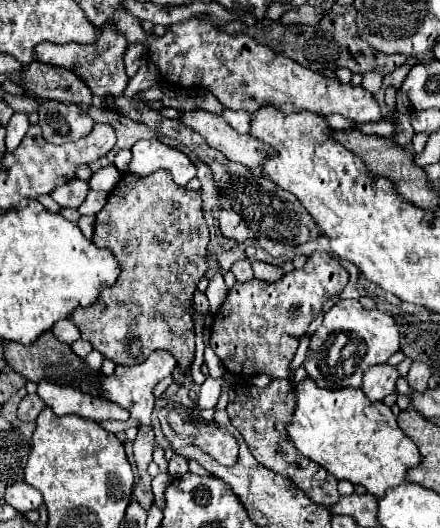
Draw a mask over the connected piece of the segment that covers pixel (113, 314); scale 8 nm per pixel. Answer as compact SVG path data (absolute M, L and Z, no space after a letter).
M158 170L152 176L136 176L130 172L124 174L110 190L106 206L96 214L92 236L94 244L110 250L116 260L120 260L122 272L118 282L106 288L94 306L78 308L78 312L70 318L80 328L82 338L88 340L104 358L110 358L116 364L134 366L144 362L154 350L166 350L176 358L180 372L188 372L190 364L194 362L196 336L194 320L190 314L192 294L208 270L208 240L208 226L202 214L200 192L174 184L170 172L166 170Z

